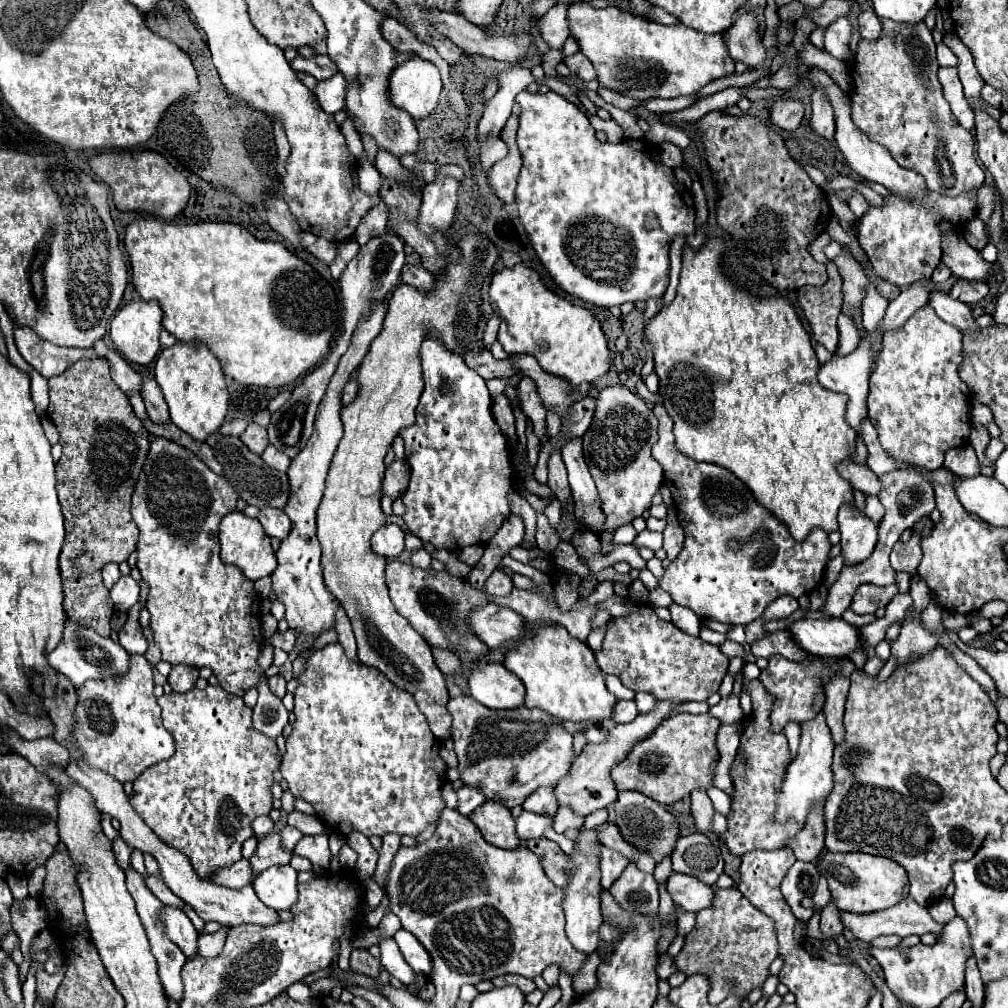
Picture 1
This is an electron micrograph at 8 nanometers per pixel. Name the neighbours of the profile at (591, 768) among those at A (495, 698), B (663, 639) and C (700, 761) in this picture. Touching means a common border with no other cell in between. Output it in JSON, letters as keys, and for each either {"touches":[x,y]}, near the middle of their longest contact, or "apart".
{"A":"apart","B":{"touches":[669,699]},"C":{"touches":[617,765]}}

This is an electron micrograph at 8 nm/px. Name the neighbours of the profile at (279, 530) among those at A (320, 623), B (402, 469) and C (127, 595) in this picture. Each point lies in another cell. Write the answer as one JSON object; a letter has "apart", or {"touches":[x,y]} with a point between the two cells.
{"A":{"touches":[289,521]},"B":"apart","C":"apart"}

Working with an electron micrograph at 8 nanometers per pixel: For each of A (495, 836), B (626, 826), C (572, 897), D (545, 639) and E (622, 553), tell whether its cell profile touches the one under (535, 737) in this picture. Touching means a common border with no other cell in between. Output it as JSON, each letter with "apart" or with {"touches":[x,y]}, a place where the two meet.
{"A":{"touches":[500,803]},"B":"apart","C":"apart","D":{"touches":[543,711]},"E":"apart"}

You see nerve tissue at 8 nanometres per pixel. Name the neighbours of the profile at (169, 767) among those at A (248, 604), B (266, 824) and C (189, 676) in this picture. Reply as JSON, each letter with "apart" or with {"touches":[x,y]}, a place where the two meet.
{"A":{"touches":[229,693]},"B":{"touches":[253,820]},"C":{"touches":[184,691]}}

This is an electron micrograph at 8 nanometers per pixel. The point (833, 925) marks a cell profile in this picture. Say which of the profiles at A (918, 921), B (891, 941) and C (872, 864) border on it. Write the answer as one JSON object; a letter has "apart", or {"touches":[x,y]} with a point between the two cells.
{"A":{"touches":[841,920]},"B":"apart","C":{"touches":[836,905]}}

